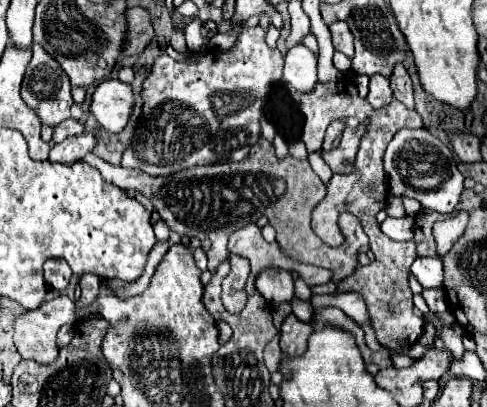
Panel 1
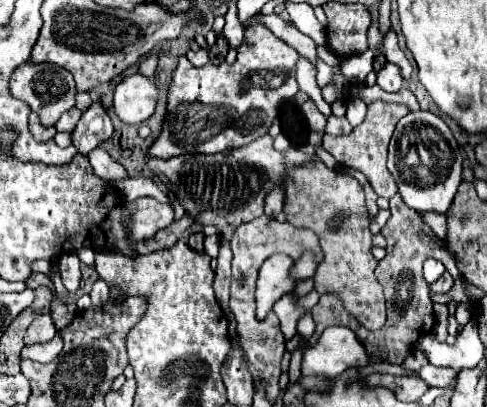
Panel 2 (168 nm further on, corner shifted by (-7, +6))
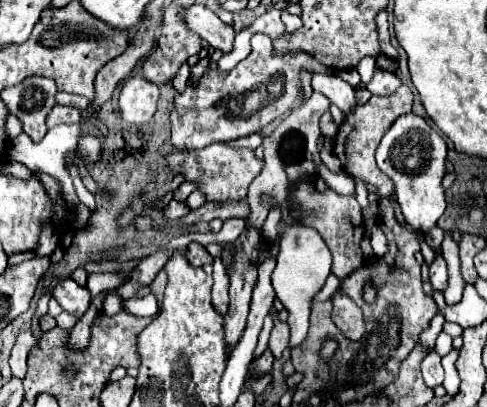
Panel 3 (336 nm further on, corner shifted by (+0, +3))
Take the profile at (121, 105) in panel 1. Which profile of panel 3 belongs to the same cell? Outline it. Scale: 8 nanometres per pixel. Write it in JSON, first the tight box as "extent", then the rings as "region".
{"extent":[120,76,160,124],"region":[[[132,76],[120,92],[120,114],[128,124],[146,124],[152,120],[158,104],[160,88],[142,76]]]}

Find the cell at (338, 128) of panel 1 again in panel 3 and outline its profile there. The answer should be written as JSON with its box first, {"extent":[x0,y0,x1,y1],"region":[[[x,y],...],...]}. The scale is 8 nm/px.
{"extent":[320,112,338,136],"region":[[[330,112],[322,114],[322,118],[320,118],[320,130],[322,130],[322,134],[324,134],[324,136],[336,136],[338,126],[334,124],[334,120],[332,120],[332,114],[330,114]]]}

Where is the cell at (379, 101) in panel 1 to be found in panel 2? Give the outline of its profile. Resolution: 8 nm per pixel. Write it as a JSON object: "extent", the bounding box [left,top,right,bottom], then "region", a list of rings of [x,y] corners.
{"extent":[377,63,403,93],"region":[[[385,63],[383,69],[377,73],[377,85],[389,93],[399,91],[403,87],[403,77],[399,73],[399,67],[393,63]]]}

